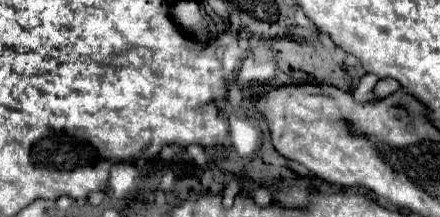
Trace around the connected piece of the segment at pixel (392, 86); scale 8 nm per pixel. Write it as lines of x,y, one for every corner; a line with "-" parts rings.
383,79
383,81
377,81
373,93
381,99
381,97
387,97
387,95
395,93
399,87
401,87
401,85
399,85
397,81
393,81
393,79

